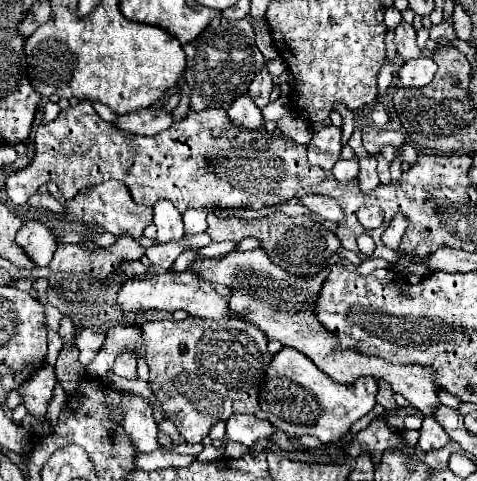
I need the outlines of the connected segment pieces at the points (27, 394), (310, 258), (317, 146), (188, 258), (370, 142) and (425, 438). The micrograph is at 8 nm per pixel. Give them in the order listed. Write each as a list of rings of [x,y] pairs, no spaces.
[[[44,364],[38,372],[32,374],[30,382],[22,386],[20,394],[24,396],[24,404],[32,416],[42,418],[46,414],[46,408],[54,396],[56,384],[58,384],[58,378],[54,374],[54,368]]]
[[[210,212],[208,216],[208,228],[206,234],[214,240],[214,242],[222,242],[222,240],[234,240],[240,242],[242,238],[254,236],[262,240],[262,248],[268,252],[268,256],[280,264],[288,274],[292,272],[292,276],[310,276],[322,270],[322,266],[326,264],[328,256],[338,252],[340,242],[338,238],[328,232],[324,226],[302,226],[302,216],[286,216],[282,212],[274,212],[272,216],[264,216],[258,220],[242,220],[242,218],[218,218],[214,212]]]
[[[324,126],[318,134],[312,136],[308,144],[308,160],[310,164],[330,172],[334,164],[340,160],[342,150],[342,130],[338,126]]]
[[[186,250],[186,252],[182,252],[182,254],[176,258],[176,262],[172,264],[172,270],[176,270],[176,272],[188,270],[188,266],[192,264],[192,260],[194,260],[196,256],[204,256],[204,252],[202,252],[202,250]]]
[[[376,128],[362,130],[362,144],[370,154],[378,154],[382,150],[382,146],[386,146],[386,144],[392,144],[398,150],[402,142],[404,142],[404,136],[394,136],[394,132],[390,132],[390,130],[376,130]]]
[[[424,416],[422,428],[420,428],[420,440],[418,446],[428,452],[428,450],[438,450],[444,448],[450,442],[450,436],[444,432],[444,428],[436,422],[434,416]]]

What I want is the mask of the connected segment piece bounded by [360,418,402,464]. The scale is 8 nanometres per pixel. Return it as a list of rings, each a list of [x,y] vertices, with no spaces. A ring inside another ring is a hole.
[[[374,418],[370,426],[360,432],[360,450],[370,452],[374,464],[378,464],[382,452],[390,448],[402,448],[402,436],[390,432],[384,418]]]

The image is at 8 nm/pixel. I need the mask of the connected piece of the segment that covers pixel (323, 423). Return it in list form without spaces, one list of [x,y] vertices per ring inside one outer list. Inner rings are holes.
[[[282,348],[268,364],[264,384],[260,388],[260,406],[266,418],[290,436],[314,436],[322,444],[334,444],[350,434],[356,420],[370,414],[376,406],[378,384],[374,376],[356,380],[354,384],[338,384],[312,364],[298,350]]]

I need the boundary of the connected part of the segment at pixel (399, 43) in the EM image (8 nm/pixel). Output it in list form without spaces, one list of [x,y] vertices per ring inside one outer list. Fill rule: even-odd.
[[[400,22],[394,30],[394,44],[396,44],[396,50],[400,54],[400,58],[404,62],[408,60],[416,60],[422,56],[420,48],[416,46],[416,30],[412,24],[406,24],[406,22]]]

